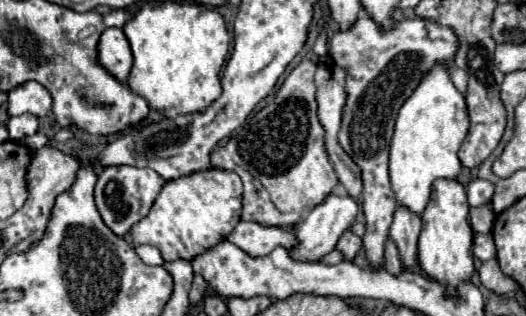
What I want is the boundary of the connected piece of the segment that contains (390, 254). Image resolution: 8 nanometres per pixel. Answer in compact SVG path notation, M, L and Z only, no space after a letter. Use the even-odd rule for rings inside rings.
M386 238L386 252L384 252L384 266L388 266L388 270L392 270L392 274L396 274L396 270L400 270L402 262L400 262L400 254L396 244L392 242L392 238Z

